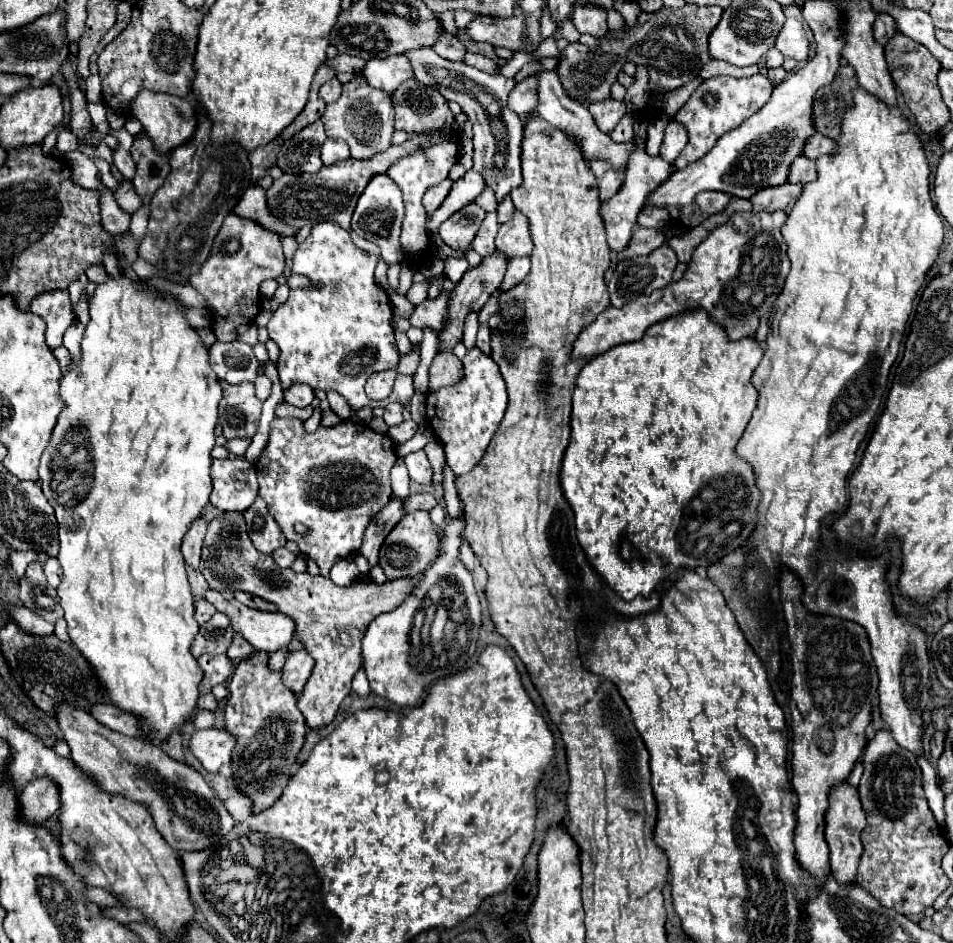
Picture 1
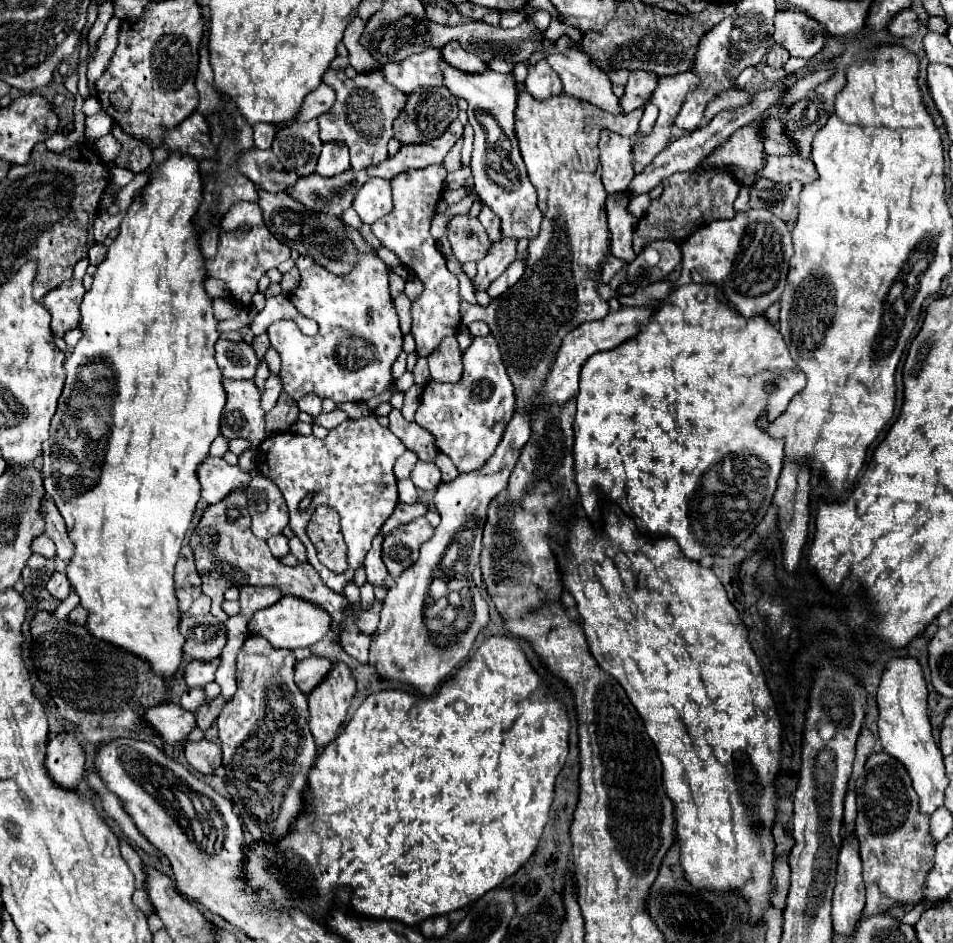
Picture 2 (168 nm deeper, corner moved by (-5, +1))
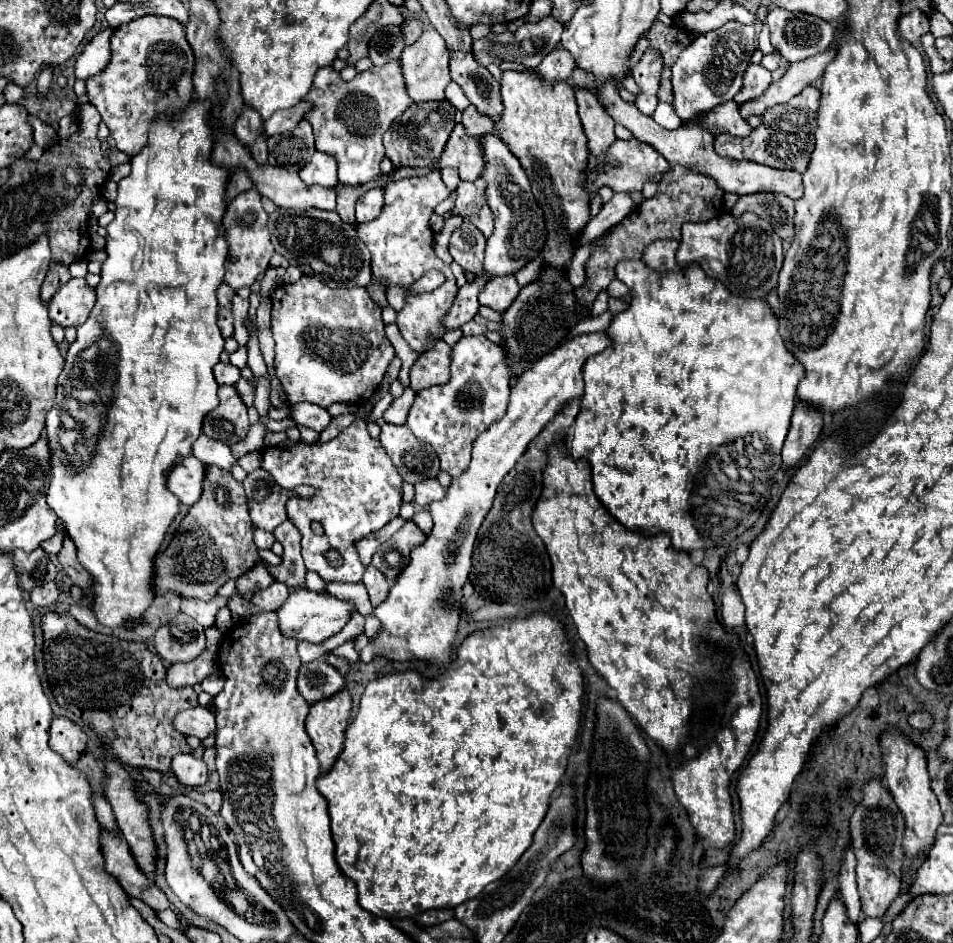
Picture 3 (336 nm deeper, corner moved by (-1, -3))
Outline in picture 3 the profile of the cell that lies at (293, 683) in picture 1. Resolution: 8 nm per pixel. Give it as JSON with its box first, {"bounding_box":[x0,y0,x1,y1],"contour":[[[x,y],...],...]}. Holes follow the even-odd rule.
{"bounding_box":[298,661,346,705],"contour":[[[312,661],[300,667],[298,691],[312,705],[346,689],[346,681],[338,669],[324,661]]]}

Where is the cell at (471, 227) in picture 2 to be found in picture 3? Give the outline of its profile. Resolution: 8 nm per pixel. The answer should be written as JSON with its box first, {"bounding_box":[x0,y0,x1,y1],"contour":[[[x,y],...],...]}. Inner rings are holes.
{"bounding_box":[450,223,486,275],"contour":[[[462,223],[452,231],[450,255],[464,271],[470,271],[474,275],[484,273],[482,269],[484,247],[486,247],[486,237],[474,225]]]}

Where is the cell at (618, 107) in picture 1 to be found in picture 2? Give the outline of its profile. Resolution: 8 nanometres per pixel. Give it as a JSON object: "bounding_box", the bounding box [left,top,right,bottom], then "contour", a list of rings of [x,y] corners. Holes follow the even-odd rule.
{"bounding_box":[620,71,658,113],"contour":[[[632,71],[630,79],[626,83],[626,91],[620,99],[622,113],[630,113],[630,111],[642,107],[642,103],[650,101],[656,85],[658,85],[658,75],[656,73]]]}

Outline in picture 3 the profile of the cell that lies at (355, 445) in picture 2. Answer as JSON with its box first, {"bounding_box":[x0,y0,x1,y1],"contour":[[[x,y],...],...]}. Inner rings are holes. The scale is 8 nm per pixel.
{"bounding_box":[262,421,402,581],"contour":[[[354,421],[338,437],[322,445],[294,445],[290,449],[270,447],[262,455],[262,469],[286,489],[298,485],[316,489],[314,497],[290,497],[286,505],[288,519],[302,533],[302,557],[306,569],[316,571],[324,581],[362,581],[364,567],[354,543],[398,517],[402,505],[402,477],[390,463],[380,441],[368,435],[366,421]],[[312,521],[318,521],[324,527],[324,535],[312,533]],[[328,551],[340,553],[342,567],[332,567],[328,563]]]}

